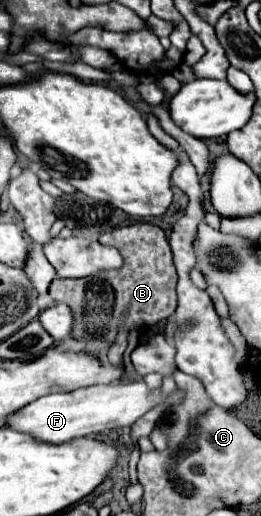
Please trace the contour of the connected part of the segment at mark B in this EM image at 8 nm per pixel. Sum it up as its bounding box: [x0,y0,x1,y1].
[50,222,176,354]

